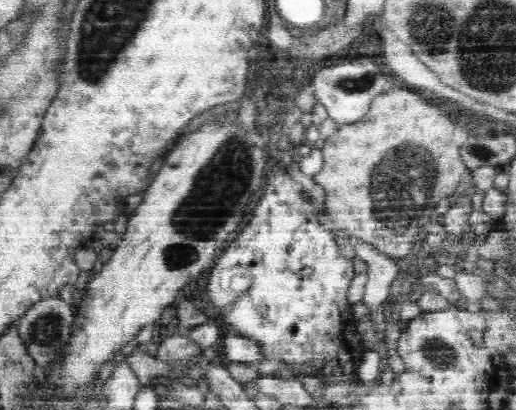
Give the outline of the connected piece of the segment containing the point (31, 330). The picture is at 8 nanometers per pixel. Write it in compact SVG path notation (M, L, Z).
M60 296L43 299L41 302L35 303L16 322L16 334L19 334L19 338L23 339L28 354L35 359L36 366L39 366L39 370L44 376L53 372L53 366L57 362L65 360L67 344L73 336L73 326L75 326L75 316L72 305L65 302Z

